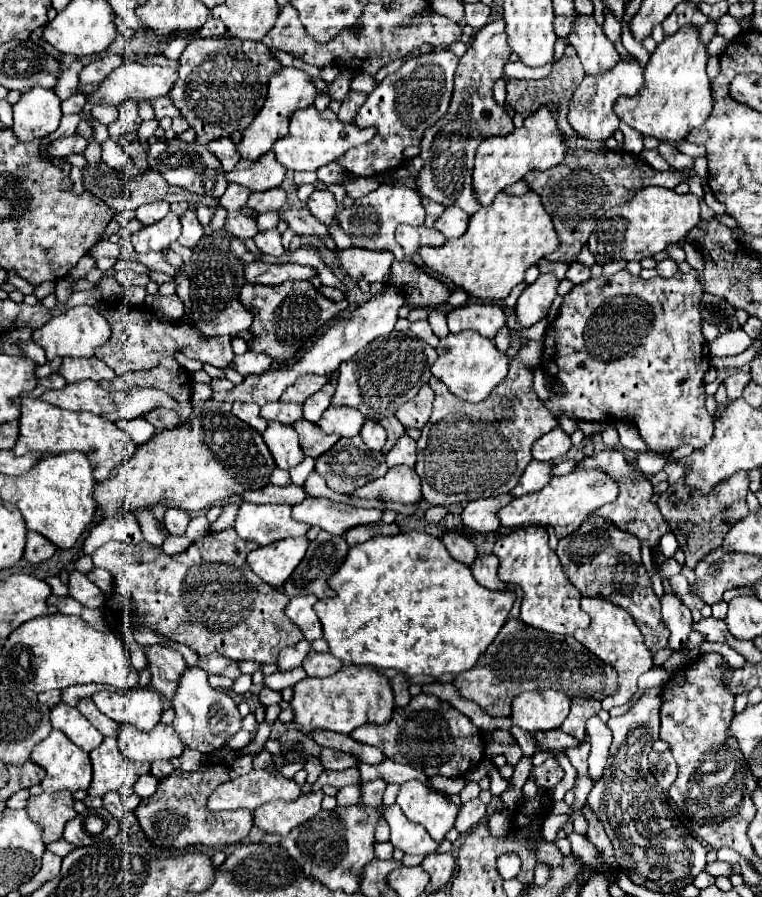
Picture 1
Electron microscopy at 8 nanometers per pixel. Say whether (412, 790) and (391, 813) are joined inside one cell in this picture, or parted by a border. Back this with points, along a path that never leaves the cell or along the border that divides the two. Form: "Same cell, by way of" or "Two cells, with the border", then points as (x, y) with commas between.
Two cells, with the border (397, 802), (409, 821), (422, 825), (429, 832), (432, 840), (439, 843)

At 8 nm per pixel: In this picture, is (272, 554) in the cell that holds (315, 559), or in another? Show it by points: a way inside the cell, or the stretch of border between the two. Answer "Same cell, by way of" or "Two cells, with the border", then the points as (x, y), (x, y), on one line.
Two cells, with the border (276, 588), (283, 585), (299, 566), (299, 563), (306, 555), (310, 541)

